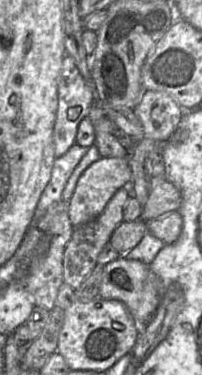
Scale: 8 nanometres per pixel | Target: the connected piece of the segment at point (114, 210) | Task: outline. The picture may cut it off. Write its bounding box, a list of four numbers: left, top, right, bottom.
[63,186,130,290]

